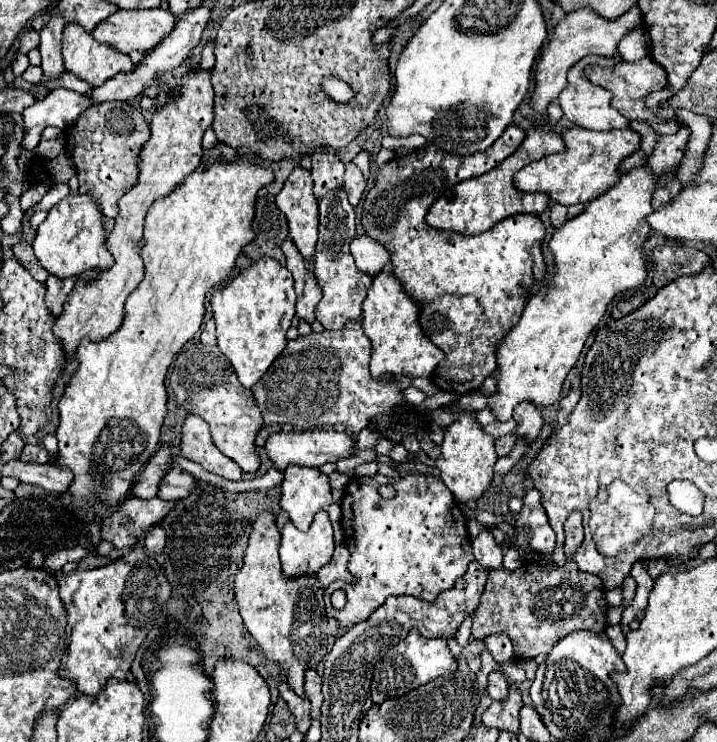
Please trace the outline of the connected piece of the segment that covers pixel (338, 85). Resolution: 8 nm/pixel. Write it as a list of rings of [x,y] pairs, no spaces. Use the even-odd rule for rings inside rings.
[[[325,77],[321,89],[325,89],[325,93],[337,103],[349,103],[349,99],[353,99],[353,89],[339,77]]]

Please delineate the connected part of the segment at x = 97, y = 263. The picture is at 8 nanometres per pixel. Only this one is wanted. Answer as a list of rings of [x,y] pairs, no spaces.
[[[67,195],[61,199],[39,225],[33,251],[39,263],[55,277],[77,277],[87,269],[107,269],[113,265],[111,253],[105,249],[107,231],[103,225],[103,213],[89,195]]]

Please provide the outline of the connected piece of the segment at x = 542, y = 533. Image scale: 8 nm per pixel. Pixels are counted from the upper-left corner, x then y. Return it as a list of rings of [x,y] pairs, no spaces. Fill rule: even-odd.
[[[529,489],[523,497],[523,509],[515,519],[515,543],[541,553],[551,553],[555,547],[555,533],[547,521],[547,513],[541,505],[541,493]]]

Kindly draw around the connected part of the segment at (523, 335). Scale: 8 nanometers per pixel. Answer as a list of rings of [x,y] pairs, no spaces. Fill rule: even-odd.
[[[649,165],[631,169],[581,215],[555,231],[549,249],[555,255],[557,273],[545,291],[527,301],[519,323],[497,349],[499,389],[489,409],[499,421],[509,421],[521,401],[533,401],[537,407],[559,401],[567,373],[575,367],[587,337],[597,329],[609,305],[625,291],[639,291],[647,283],[643,245],[653,235],[647,223],[647,215],[653,213],[651,195],[669,179],[671,173],[655,175]]]

